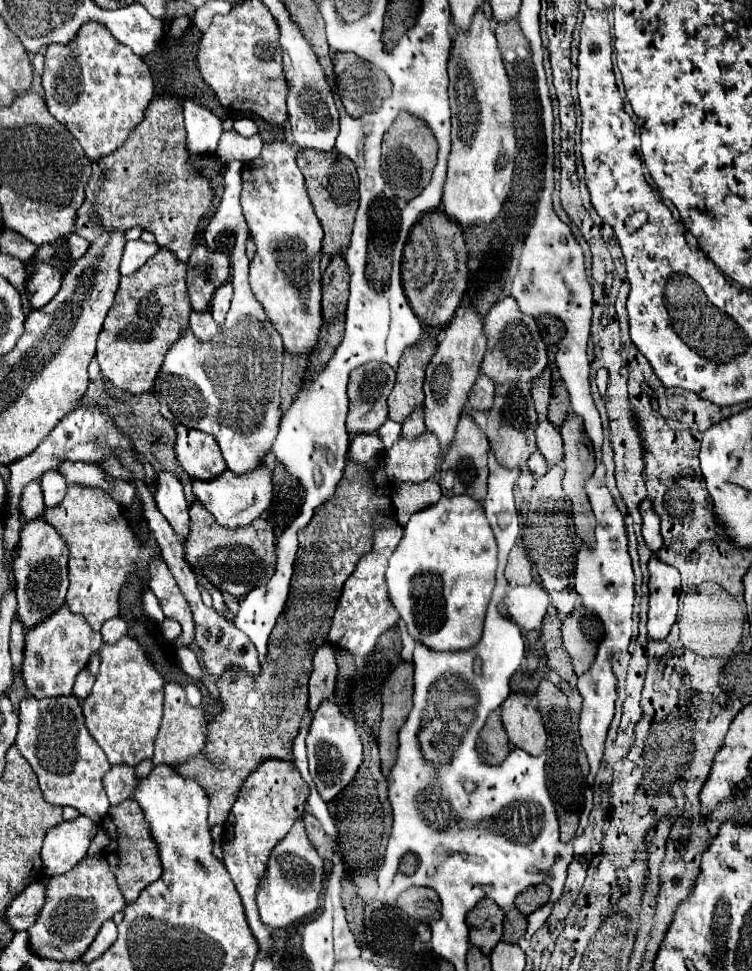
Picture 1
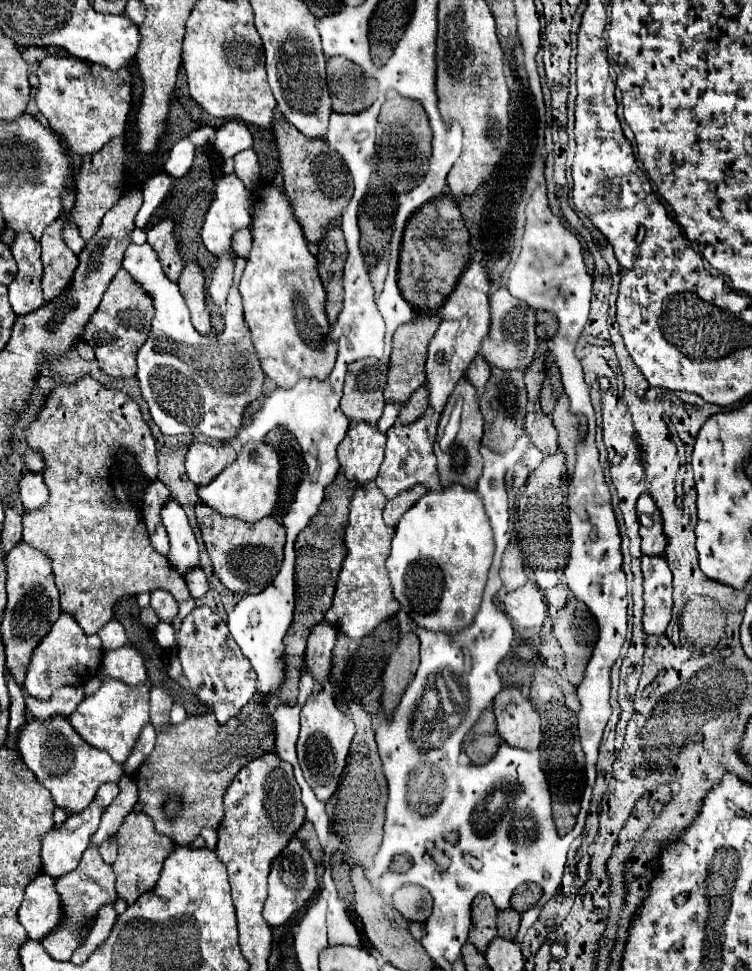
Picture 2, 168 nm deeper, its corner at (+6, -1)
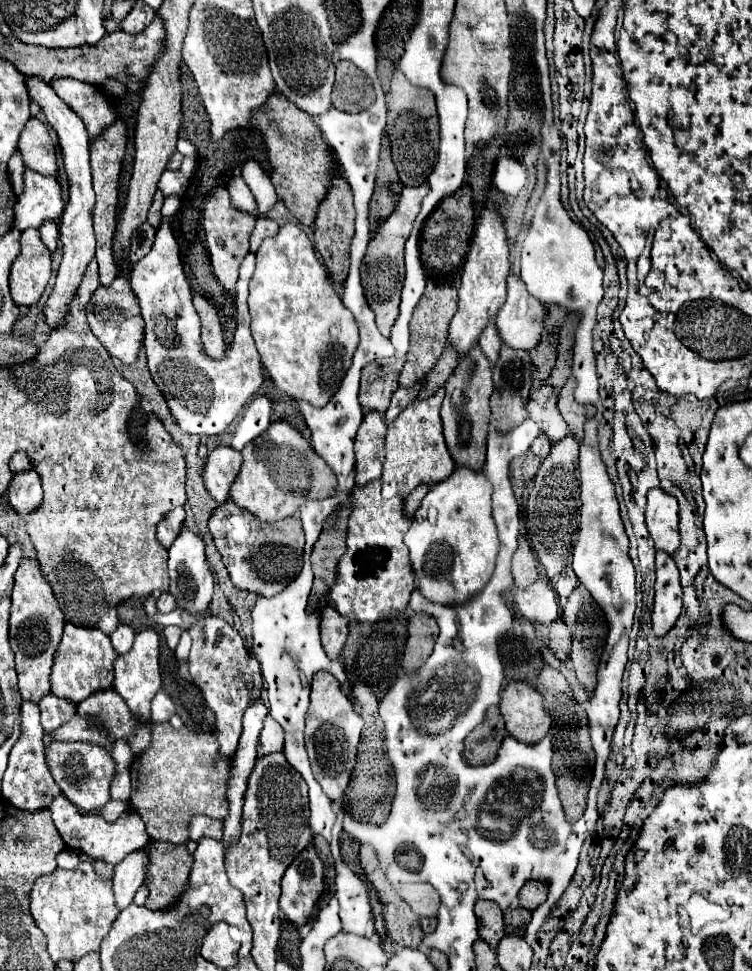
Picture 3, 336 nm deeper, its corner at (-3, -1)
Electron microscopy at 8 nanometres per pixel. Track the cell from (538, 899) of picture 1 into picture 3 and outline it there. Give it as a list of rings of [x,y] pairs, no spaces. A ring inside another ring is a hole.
[[[527,882],[519,890],[519,906],[525,910],[535,910],[539,904],[547,900],[547,884],[545,882]]]

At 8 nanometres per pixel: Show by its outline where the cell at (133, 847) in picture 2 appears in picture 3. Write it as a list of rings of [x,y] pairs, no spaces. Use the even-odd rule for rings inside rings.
[[[151,840],[149,846],[149,866],[145,884],[149,886],[147,908],[149,910],[167,910],[173,906],[187,888],[193,856],[187,852],[185,844],[169,844]]]

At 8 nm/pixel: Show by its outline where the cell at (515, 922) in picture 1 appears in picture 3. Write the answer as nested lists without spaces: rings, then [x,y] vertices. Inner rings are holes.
[[[513,908],[511,912],[505,914],[505,924],[507,924],[507,934],[517,934],[523,936],[525,928],[531,920],[531,912],[525,912],[523,908]]]

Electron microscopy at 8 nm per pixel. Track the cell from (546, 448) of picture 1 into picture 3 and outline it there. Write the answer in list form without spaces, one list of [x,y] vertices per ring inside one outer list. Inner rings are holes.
[[[549,380],[533,382],[527,410],[551,442],[557,442],[567,434],[567,424],[557,410],[557,390],[551,386]]]

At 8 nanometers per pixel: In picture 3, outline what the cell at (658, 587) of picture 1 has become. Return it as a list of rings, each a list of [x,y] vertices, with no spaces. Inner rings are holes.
[[[657,552],[657,580],[655,580],[655,604],[651,612],[651,628],[655,636],[665,636],[683,608],[683,592],[679,584],[679,570],[671,554]]]

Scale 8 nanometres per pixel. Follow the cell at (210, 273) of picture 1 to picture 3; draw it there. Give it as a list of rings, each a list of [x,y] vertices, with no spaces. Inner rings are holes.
[[[201,294],[193,296],[193,306],[201,318],[201,340],[205,346],[207,356],[221,360],[225,356],[225,342],[223,342],[223,328],[217,316],[217,308]]]

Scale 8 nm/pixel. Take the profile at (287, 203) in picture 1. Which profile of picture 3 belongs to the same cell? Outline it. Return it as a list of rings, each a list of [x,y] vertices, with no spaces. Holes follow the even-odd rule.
[[[287,222],[277,236],[263,240],[249,288],[251,332],[269,378],[291,398],[325,406],[351,366],[359,332],[317,260],[311,240],[297,224]]]

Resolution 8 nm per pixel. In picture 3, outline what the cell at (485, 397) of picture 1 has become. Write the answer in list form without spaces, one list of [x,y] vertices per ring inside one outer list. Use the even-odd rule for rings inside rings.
[[[491,320],[491,322],[485,326],[485,330],[481,332],[481,336],[479,336],[479,346],[481,346],[481,350],[485,352],[485,356],[489,358],[491,364],[497,362],[497,358],[499,358],[499,348],[501,348],[501,338],[499,338],[499,332],[497,332],[497,326],[495,326],[493,320]]]

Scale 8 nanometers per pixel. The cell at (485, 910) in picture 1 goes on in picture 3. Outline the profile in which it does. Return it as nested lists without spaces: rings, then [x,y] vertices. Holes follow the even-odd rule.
[[[479,900],[475,904],[475,914],[479,918],[479,936],[495,950],[505,936],[505,922],[499,906],[489,900]]]

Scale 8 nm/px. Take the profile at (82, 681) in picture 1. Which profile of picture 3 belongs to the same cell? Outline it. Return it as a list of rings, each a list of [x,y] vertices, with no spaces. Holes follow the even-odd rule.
[[[47,694],[41,702],[41,724],[45,730],[57,730],[63,726],[63,722],[69,722],[69,718],[75,716],[75,706],[71,702],[65,702],[65,698],[57,698],[53,694]]]

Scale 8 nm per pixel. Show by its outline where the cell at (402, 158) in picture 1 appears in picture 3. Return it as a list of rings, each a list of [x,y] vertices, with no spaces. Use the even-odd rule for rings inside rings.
[[[395,70],[391,80],[391,90],[387,94],[387,108],[389,108],[387,134],[391,140],[393,162],[397,166],[399,178],[405,186],[419,186],[429,178],[437,160],[439,122],[437,122],[435,96],[427,88],[409,84],[405,74],[401,70]]]

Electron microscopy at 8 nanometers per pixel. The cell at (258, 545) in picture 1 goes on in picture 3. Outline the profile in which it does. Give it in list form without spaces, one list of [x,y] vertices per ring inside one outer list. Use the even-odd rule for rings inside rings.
[[[233,500],[217,506],[213,518],[209,520],[209,530],[213,534],[215,546],[227,566],[231,580],[237,588],[255,592],[259,596],[275,596],[289,582],[295,580],[297,568],[303,568],[303,546],[305,536],[301,528],[301,520],[297,516],[277,520],[275,524],[265,524],[253,518],[247,510],[239,508]]]

